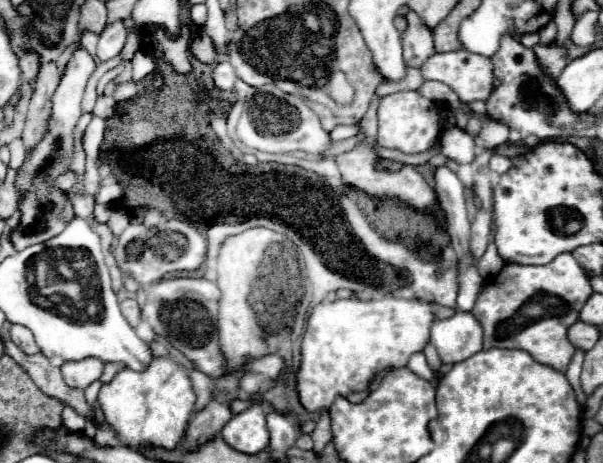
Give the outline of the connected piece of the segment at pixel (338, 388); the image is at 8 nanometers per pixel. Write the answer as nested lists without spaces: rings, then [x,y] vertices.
[[[389,295],[377,301],[337,299],[333,303],[319,303],[309,317],[301,345],[303,357],[297,373],[297,391],[303,407],[317,413],[331,407],[337,395],[365,389],[381,369],[405,367],[407,359],[429,343],[429,331],[435,321],[433,303],[421,303],[419,299]]]

